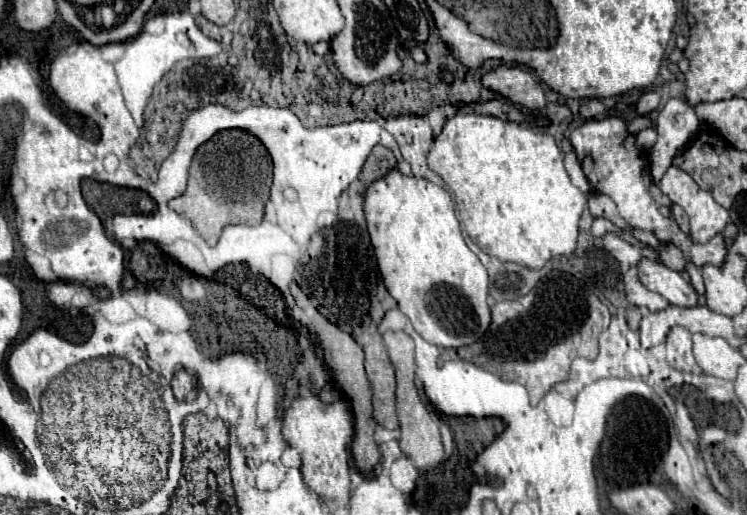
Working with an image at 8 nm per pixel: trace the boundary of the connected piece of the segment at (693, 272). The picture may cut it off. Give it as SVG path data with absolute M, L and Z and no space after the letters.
M688 262L688 264L686 264L686 272L690 274L690 282L692 282L692 286L696 288L696 292L698 292L698 294L704 294L706 288L704 288L704 282L702 282L702 272L700 272L700 268L696 268L692 262Z

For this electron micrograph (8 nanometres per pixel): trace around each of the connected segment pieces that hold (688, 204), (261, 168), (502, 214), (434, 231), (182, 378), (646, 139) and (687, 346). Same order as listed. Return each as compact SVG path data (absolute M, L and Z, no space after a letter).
M670 166L666 174L662 176L660 190L678 206L684 208L684 212L690 218L690 238L694 242L708 242L716 234L724 230L724 226L730 222L728 210L722 208L710 192L702 190L690 174L684 170Z
M222 130L198 146L190 166L188 188L182 196L170 200L170 208L186 216L200 236L214 246L226 224L254 226L262 220L270 184L272 160L266 146L246 130Z
M466 112L466 114L454 114L452 118L446 120L446 124L442 126L440 134L434 138L434 144L430 148L428 154L428 166L444 180L444 184L452 190L460 218L464 222L464 228L468 232L468 236L472 238L472 242L476 246L480 246L480 250L484 250L488 256L494 256L502 262L514 262L520 266L526 266L530 270L538 270L542 266L546 266L554 256L570 256L576 250L576 238L578 238L578 224L582 218L582 212L588 204L588 194L580 192L572 182L570 176L564 168L564 154L560 152L560 148L556 146L554 138L550 134L540 134L534 132L532 128L524 126L524 124L516 124L516 122L508 122L508 120L500 120L494 116L484 116L484 114L474 114L474 112Z
M392 170L382 180L370 184L366 190L364 212L386 290L398 302L398 308L410 318L414 330L438 348L462 348L480 340L490 326L490 308L486 304L488 272L462 238L450 194L428 180Z
M186 370L174 372L172 390L174 390L174 398L176 400L186 400L194 392L194 380L192 380L192 376Z
M654 128L642 130L642 132L636 136L636 142L638 142L644 150L650 150L650 148L654 146L654 142L656 142L656 130L654 130Z
M670 330L666 338L666 358L678 370L694 374L702 372L692 356L692 334L688 330Z

